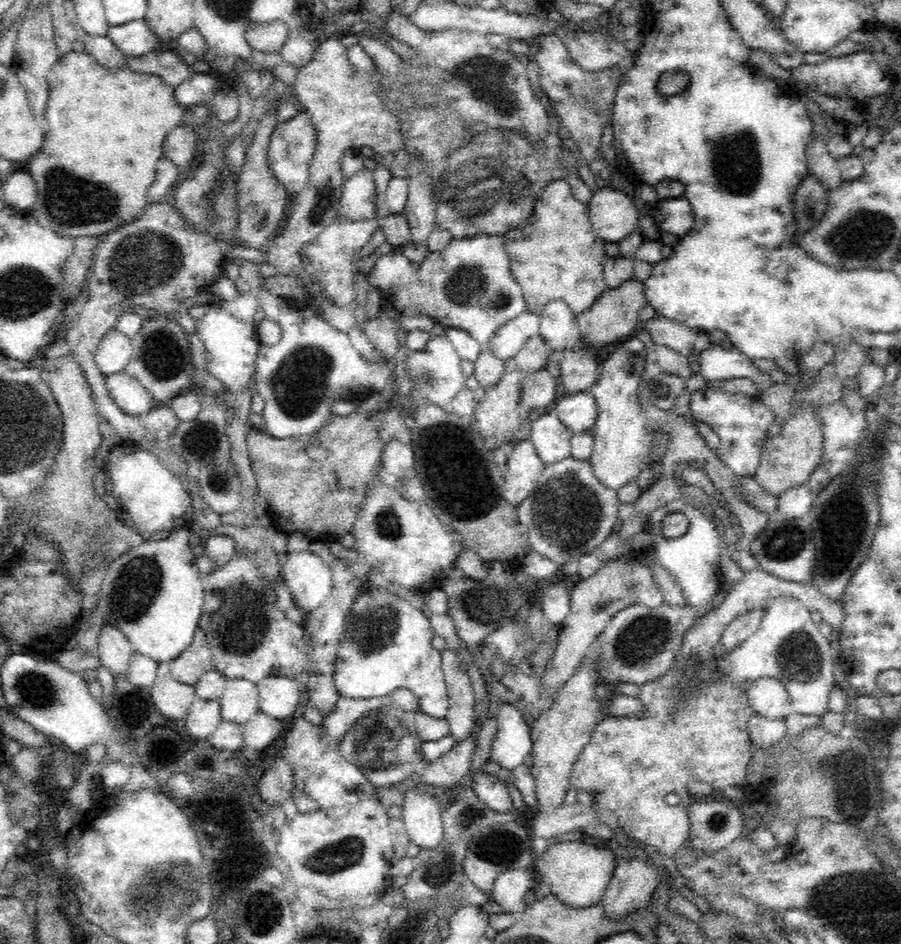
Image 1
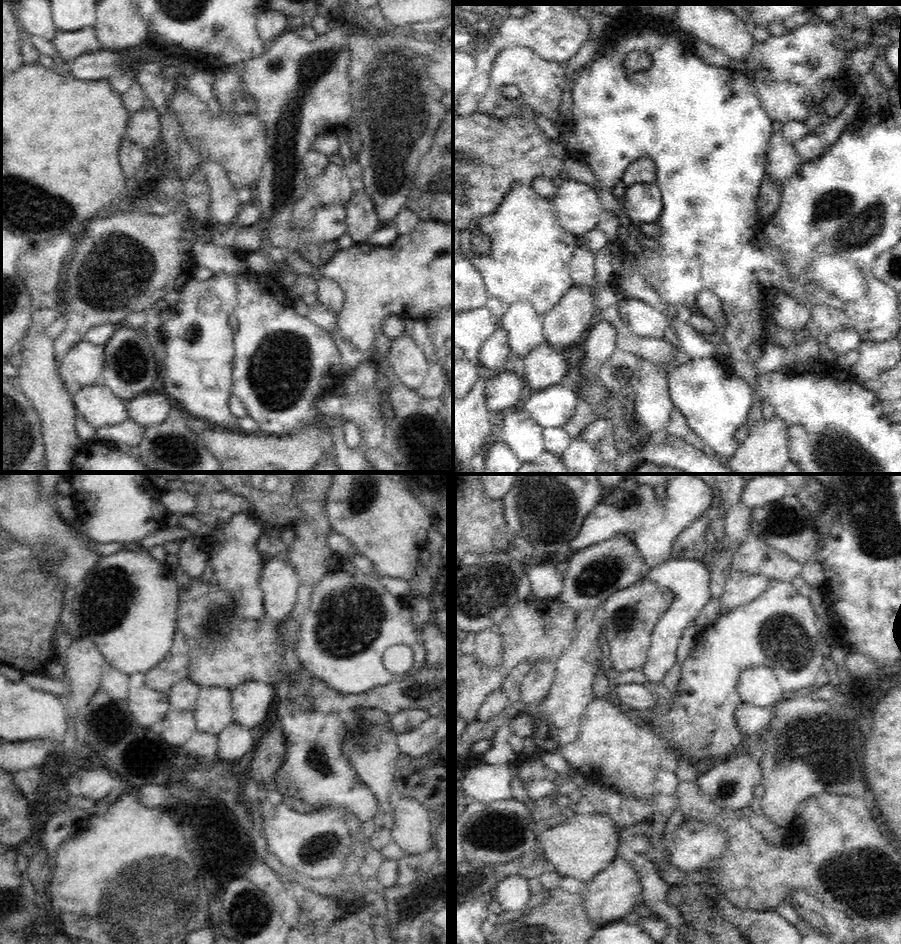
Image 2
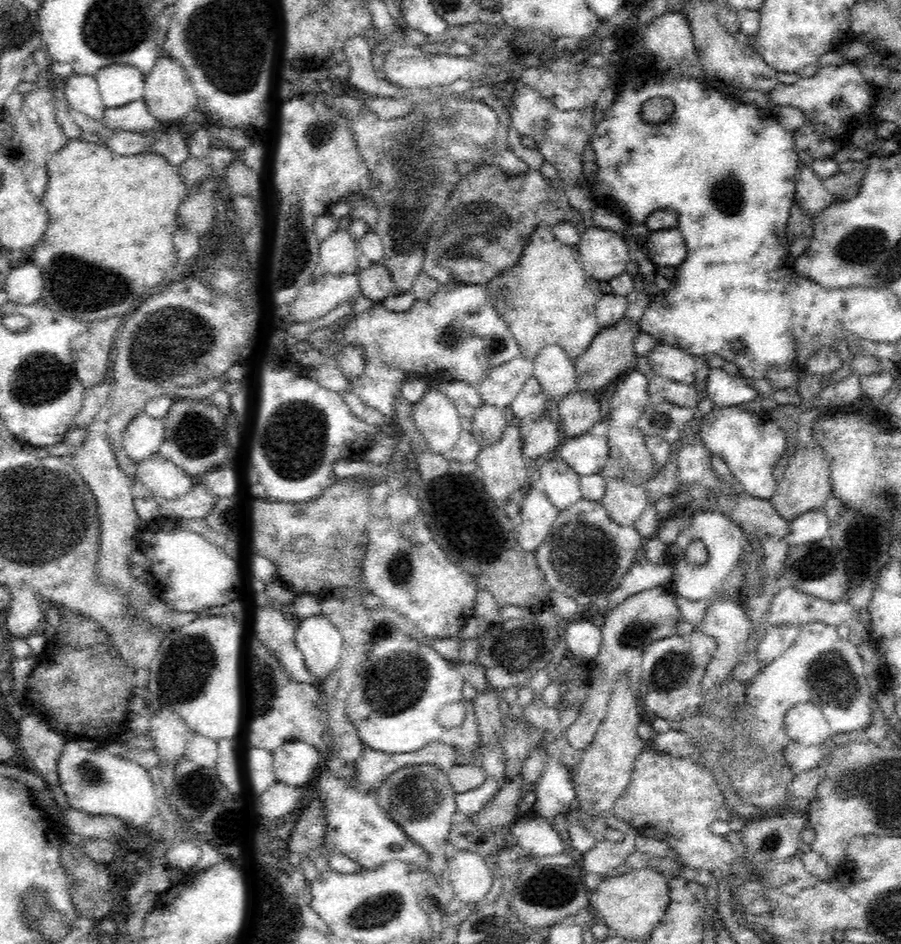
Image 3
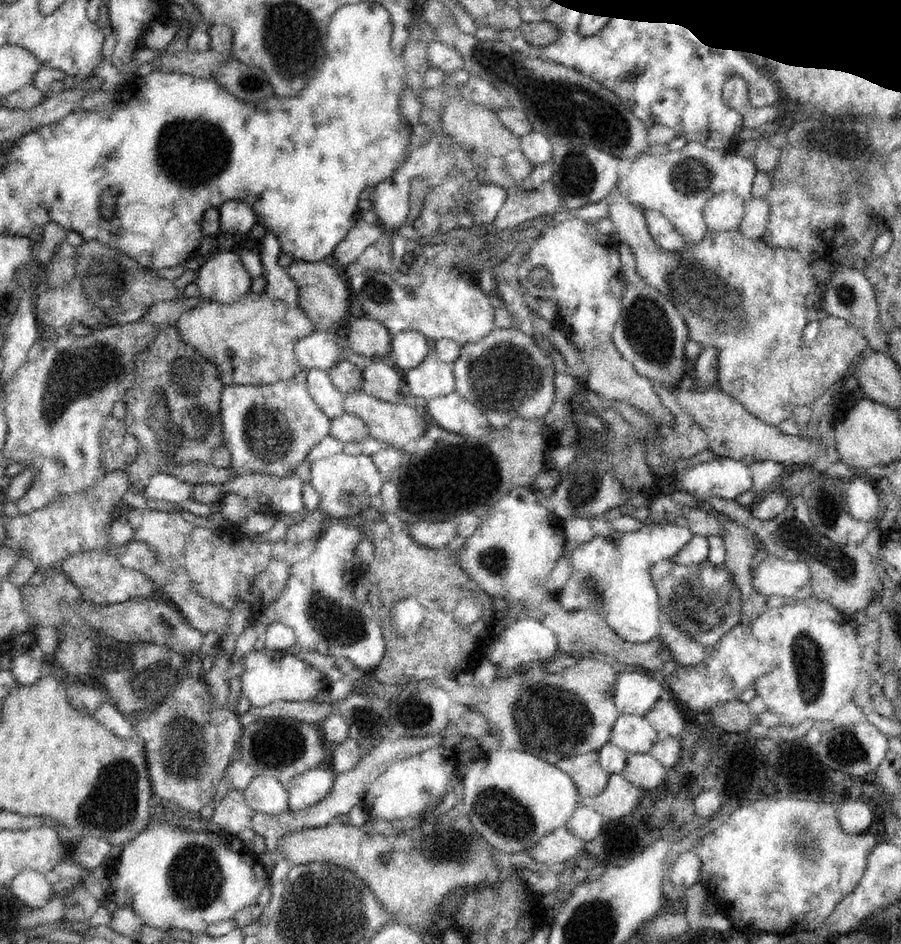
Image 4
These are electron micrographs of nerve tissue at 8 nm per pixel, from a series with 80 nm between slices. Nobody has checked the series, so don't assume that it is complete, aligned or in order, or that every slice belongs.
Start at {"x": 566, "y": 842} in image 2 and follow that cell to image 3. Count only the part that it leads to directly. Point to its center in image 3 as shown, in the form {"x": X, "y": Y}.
{"x": 633, "y": 904}

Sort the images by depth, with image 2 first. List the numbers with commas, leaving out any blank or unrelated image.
2, 3, 1, 4

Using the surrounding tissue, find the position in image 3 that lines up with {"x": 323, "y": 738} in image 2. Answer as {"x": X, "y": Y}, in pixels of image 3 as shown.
{"x": 373, "y": 799}

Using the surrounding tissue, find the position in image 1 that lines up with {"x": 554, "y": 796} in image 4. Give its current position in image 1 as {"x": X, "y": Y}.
{"x": 164, "y": 631}

